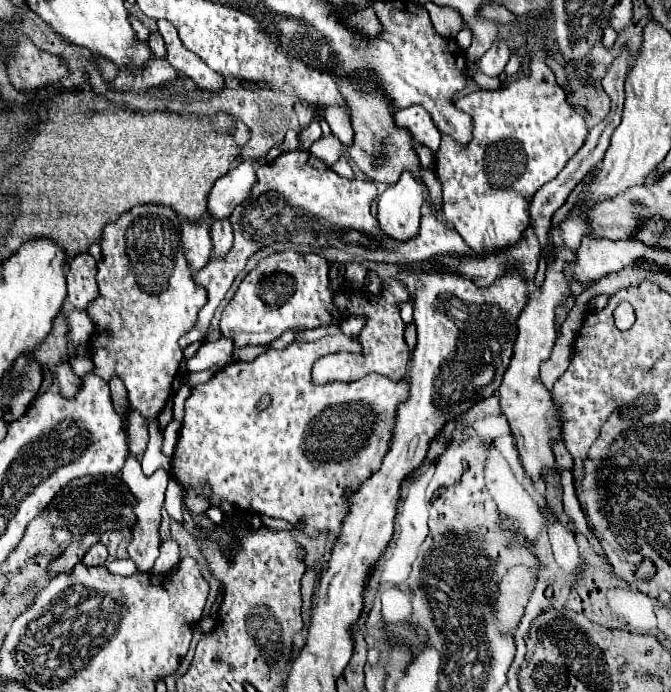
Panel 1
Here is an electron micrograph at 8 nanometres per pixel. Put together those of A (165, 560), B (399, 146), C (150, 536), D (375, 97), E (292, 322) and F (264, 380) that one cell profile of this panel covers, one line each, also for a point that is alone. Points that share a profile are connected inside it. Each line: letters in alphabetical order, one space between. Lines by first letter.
A
B D
C
E
F

